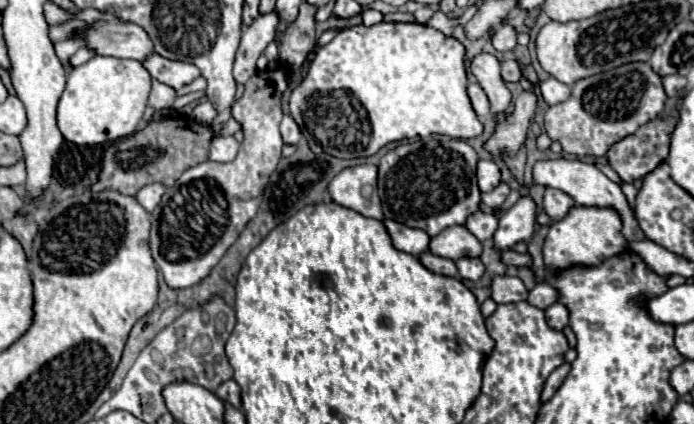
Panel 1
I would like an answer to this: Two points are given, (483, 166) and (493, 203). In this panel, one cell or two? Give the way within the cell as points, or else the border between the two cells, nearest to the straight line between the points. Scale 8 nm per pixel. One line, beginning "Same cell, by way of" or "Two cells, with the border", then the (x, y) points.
Two cells, with the border (481, 193), (493, 191), (503, 180)

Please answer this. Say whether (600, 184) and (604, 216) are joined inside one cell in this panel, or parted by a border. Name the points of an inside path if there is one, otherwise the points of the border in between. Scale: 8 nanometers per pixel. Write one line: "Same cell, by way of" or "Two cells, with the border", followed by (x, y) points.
Two cells, with the border (575, 204), (584, 205), (584, 207), (612, 207), (612, 209), (618, 211), (623, 223), (622, 233), (629, 242)

